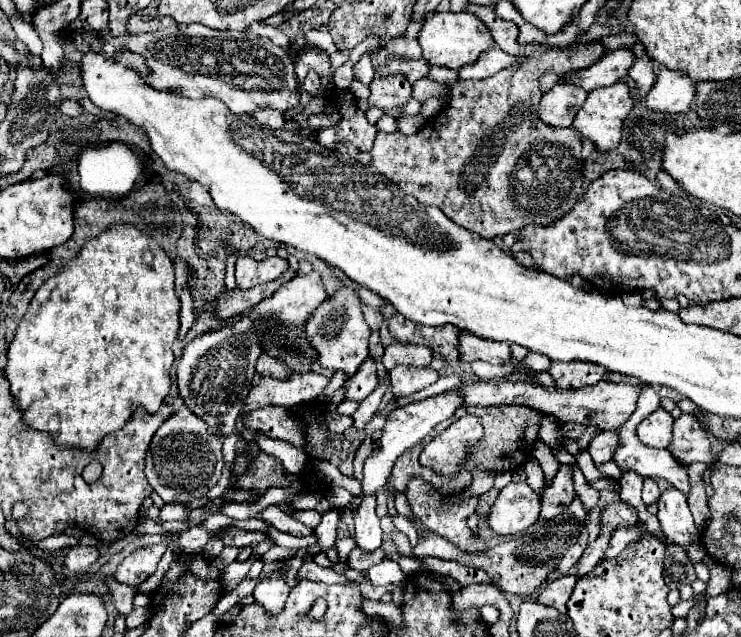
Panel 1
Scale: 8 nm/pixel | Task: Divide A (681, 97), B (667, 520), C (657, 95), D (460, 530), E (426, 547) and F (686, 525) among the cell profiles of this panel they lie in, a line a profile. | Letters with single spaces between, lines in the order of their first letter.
A C
B F
D
E

